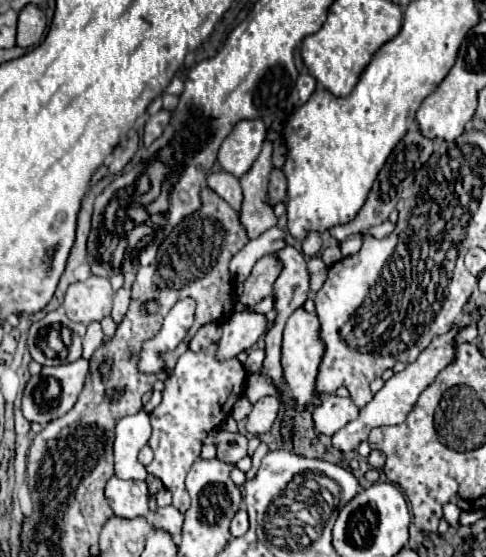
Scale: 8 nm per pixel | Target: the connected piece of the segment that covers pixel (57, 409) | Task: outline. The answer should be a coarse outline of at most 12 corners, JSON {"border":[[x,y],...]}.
{"border":[[87,359],[43,367],[23,393],[27,421],[49,423],[77,401]]}

